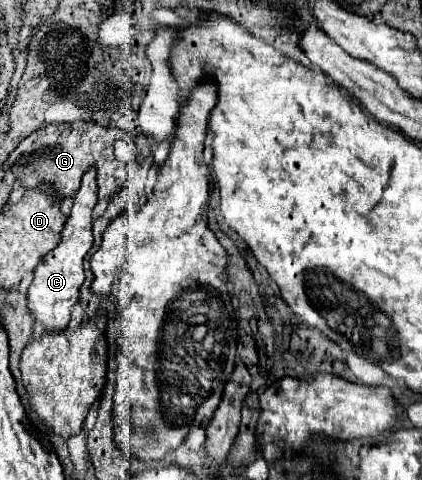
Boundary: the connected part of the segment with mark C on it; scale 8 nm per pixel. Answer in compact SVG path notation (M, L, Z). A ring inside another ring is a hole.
M89 169L83 175L81 187L73 199L71 213L65 221L65 227L61 231L61 243L51 251L51 255L45 255L45 261L35 269L33 283L27 293L27 307L35 323L41 323L45 331L65 331L71 319L71 309L77 303L79 287L85 279L83 275L83 259L93 247L93 233L91 233L91 211L97 203L97 183L95 183L95 171Z

